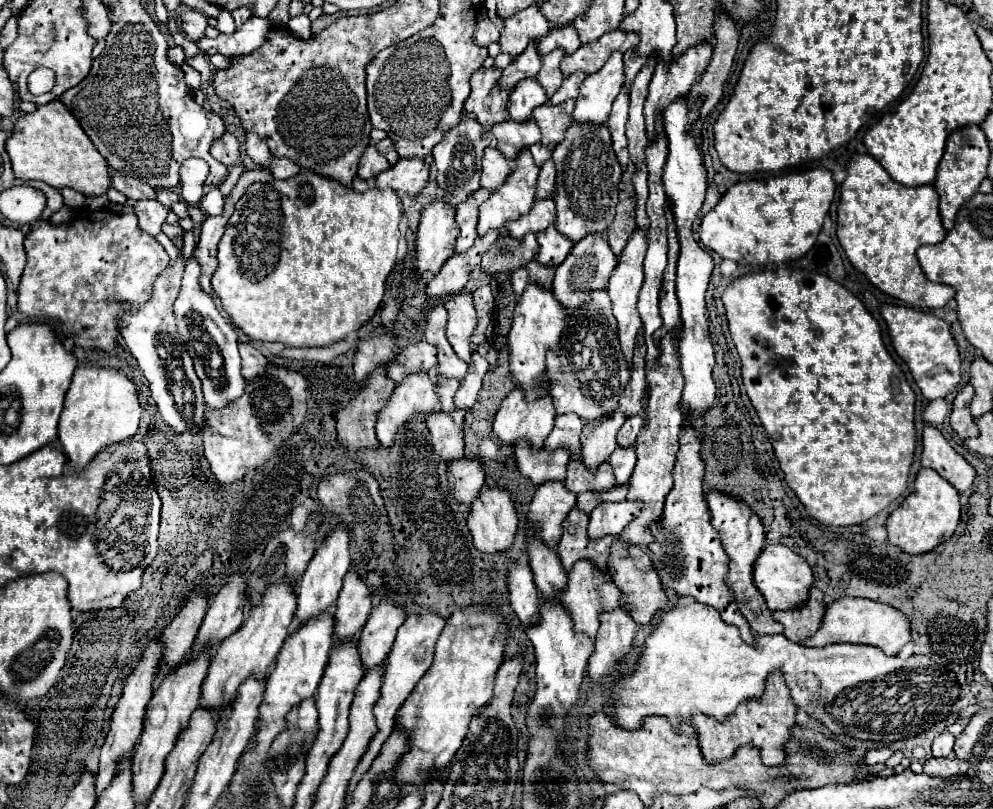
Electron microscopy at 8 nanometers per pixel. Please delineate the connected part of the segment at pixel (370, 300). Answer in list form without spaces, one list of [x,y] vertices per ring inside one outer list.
[[[302,170],[300,174],[286,178],[286,180],[270,180],[270,182],[254,182],[248,186],[244,196],[238,200],[234,214],[228,220],[228,228],[218,244],[218,268],[212,276],[212,288],[216,296],[222,302],[224,312],[230,316],[232,324],[238,326],[246,336],[262,342],[282,342],[286,346],[330,346],[334,342],[344,340],[348,334],[356,332],[364,322],[368,322],[370,316],[376,314],[384,288],[386,288],[386,278],[392,272],[396,264],[396,254],[398,254],[398,240],[400,240],[400,200],[392,188],[378,190],[370,188],[366,192],[356,192],[354,188],[342,186],[338,180]]]

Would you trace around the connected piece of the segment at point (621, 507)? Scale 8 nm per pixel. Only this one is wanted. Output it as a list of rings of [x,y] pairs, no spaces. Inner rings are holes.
[[[622,500],[622,502],[604,502],[598,504],[590,514],[588,536],[600,538],[604,534],[618,536],[640,512],[640,502],[636,500]]]

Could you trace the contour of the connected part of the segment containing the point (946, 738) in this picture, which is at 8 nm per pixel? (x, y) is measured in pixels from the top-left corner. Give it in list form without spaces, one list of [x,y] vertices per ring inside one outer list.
[[[942,732],[940,736],[934,738],[932,752],[934,752],[934,756],[950,756],[952,746],[954,746],[954,736],[950,732]]]

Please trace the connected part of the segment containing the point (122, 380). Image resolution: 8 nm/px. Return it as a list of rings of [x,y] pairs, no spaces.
[[[80,364],[74,370],[58,424],[58,438],[62,442],[68,464],[80,470],[90,464],[92,456],[96,456],[100,448],[132,438],[138,430],[140,414],[142,408],[138,402],[138,386],[130,376],[124,374],[124,370],[98,364]]]

